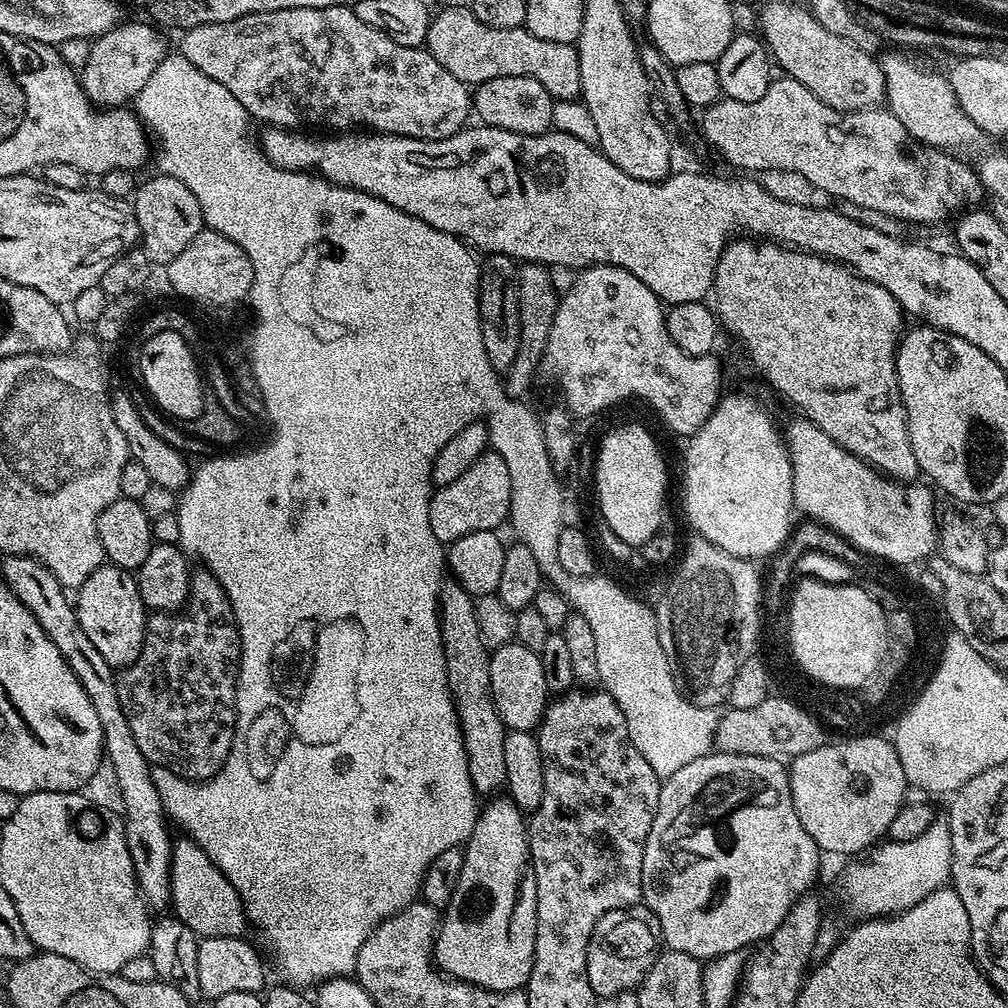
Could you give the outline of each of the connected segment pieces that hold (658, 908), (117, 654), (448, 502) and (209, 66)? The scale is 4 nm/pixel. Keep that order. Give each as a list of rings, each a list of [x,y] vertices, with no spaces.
[[[713,750],[707,756],[694,758],[694,762],[682,766],[682,770],[674,770],[674,774],[663,777],[658,794],[658,810],[654,814],[654,822],[650,826],[650,834],[646,838],[642,854],[642,900],[658,918],[663,943],[671,951],[690,954],[695,960],[707,962],[722,954],[751,949],[767,940],[770,934],[774,934],[774,930],[782,926],[782,918],[790,914],[792,907],[803,896],[813,891],[812,883],[820,872],[822,853],[814,838],[806,834],[806,826],[802,826],[798,810],[794,810],[788,768],[780,764],[783,763],[771,756],[743,756]]]
[[[105,563],[75,593],[74,607],[76,617],[86,630],[86,638],[94,642],[98,654],[106,658],[113,670],[123,670],[132,665],[144,645],[144,626],[146,609],[140,591],[136,585],[136,577],[127,568],[117,568],[115,564]]]
[[[489,450],[477,458],[474,466],[466,470],[466,474],[450,482],[450,486],[442,486],[433,491],[428,507],[430,530],[434,530],[434,538],[438,538],[441,544],[447,546],[478,530],[490,532],[499,529],[499,524],[508,520],[511,505],[512,486],[506,463],[496,452]]]
[[[330,6],[329,8],[291,8],[290,10],[274,10],[273,12],[259,12],[242,18],[234,18],[230,22],[214,22],[187,29],[180,40],[179,55],[186,58],[186,62],[194,62],[206,78],[214,78],[214,82],[222,82],[238,102],[248,112],[253,121],[261,120],[261,125],[289,130],[371,130],[373,132],[387,132],[389,136],[405,136],[419,140],[441,140],[450,138],[469,123],[468,112],[473,111],[474,100],[470,95],[469,85],[463,84],[450,70],[446,70],[423,47],[411,48],[398,46],[394,38],[390,38],[382,30],[362,22],[358,14],[348,6]]]

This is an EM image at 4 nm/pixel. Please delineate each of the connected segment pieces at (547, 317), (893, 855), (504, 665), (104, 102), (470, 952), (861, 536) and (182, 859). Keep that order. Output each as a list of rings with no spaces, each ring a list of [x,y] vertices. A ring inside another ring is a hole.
[[[521,263],[515,269],[519,331],[518,354],[511,362],[503,377],[504,395],[513,398],[524,398],[536,380],[536,371],[541,371],[544,363],[546,342],[550,338],[550,326],[554,326],[554,314],[558,303],[558,291],[552,285],[552,276],[543,264]]]
[[[937,818],[934,823],[911,842],[880,842],[863,858],[856,858],[844,872],[840,880],[840,888],[844,891],[844,900],[856,918],[891,918],[900,912],[910,910],[910,906],[918,906],[922,898],[926,898],[934,890],[945,887],[952,875],[952,839],[947,819]]]
[[[515,642],[495,649],[490,656],[490,690],[505,729],[513,732],[539,729],[544,709],[550,703],[546,674],[542,674],[539,652]]]
[[[121,22],[104,36],[92,40],[90,58],[86,58],[86,66],[79,69],[78,75],[81,88],[93,104],[106,109],[119,108],[135,101],[150,74],[154,74],[164,57],[169,55],[170,48],[160,33],[163,31],[155,23],[147,23]]]
[[[497,795],[485,804],[488,805],[479,809],[474,830],[463,845],[462,874],[458,874],[458,886],[439,917],[432,955],[437,968],[453,980],[464,980],[491,992],[518,992],[530,978],[536,941],[536,894],[532,890],[523,892],[524,883],[529,883],[532,874],[528,826],[525,813],[507,795]]]
[[[806,418],[799,419],[789,426],[788,432],[786,428],[788,457],[792,463],[792,502],[795,511],[805,512],[809,516],[805,516],[809,521],[832,529],[869,557],[881,556],[884,560],[893,560],[896,564],[910,564],[909,566],[931,557],[938,548],[938,524],[936,528],[933,489],[927,483],[924,483],[925,485],[920,484],[921,482],[900,483],[893,480],[880,469],[873,468],[868,461],[838,446],[838,442],[830,438],[830,434],[826,434]]]
[[[181,838],[173,843],[170,882],[172,883],[171,911],[176,919],[190,926],[190,930],[194,930],[197,937],[245,935],[244,904],[240,900],[238,890],[230,886],[226,874],[222,874],[222,870],[218,870],[218,866],[210,862],[208,855],[193,840]]]

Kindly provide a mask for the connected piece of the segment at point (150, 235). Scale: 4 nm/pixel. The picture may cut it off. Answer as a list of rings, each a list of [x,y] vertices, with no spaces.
[[[152,174],[148,181],[141,183],[134,193],[134,211],[140,227],[139,243],[154,266],[166,266],[194,242],[194,238],[205,227],[198,198],[178,178]]]

